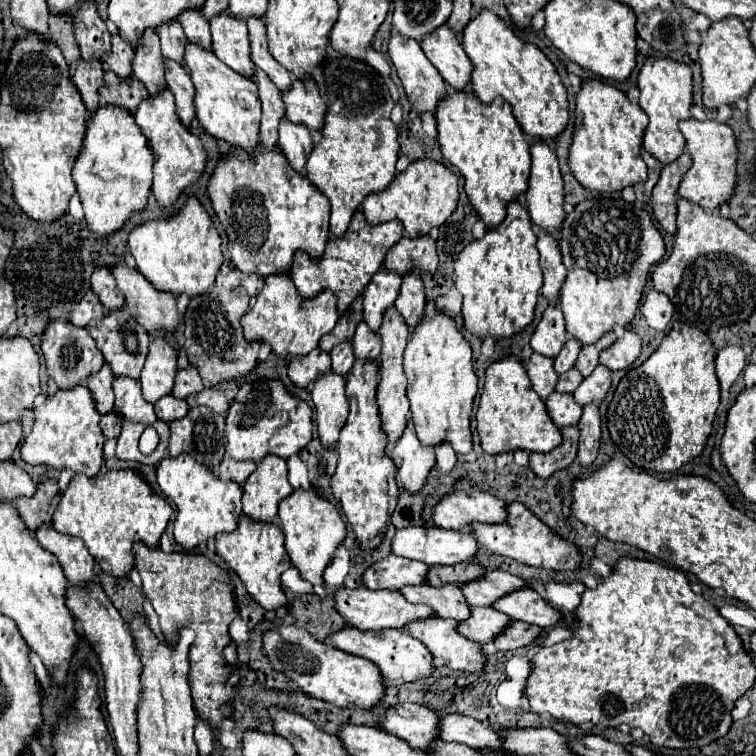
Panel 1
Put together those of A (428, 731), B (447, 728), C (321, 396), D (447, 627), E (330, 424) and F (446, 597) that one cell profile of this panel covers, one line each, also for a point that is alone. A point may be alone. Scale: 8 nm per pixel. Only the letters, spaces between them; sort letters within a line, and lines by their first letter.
A
B
C E
D
F

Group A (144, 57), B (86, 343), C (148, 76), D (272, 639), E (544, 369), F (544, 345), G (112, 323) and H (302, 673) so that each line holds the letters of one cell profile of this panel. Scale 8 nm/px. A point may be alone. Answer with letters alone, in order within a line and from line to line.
A C
B
D H
E
F
G

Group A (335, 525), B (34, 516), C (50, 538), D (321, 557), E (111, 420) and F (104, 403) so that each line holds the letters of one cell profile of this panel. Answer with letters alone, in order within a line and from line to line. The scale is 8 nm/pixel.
A D
B
C
E
F

